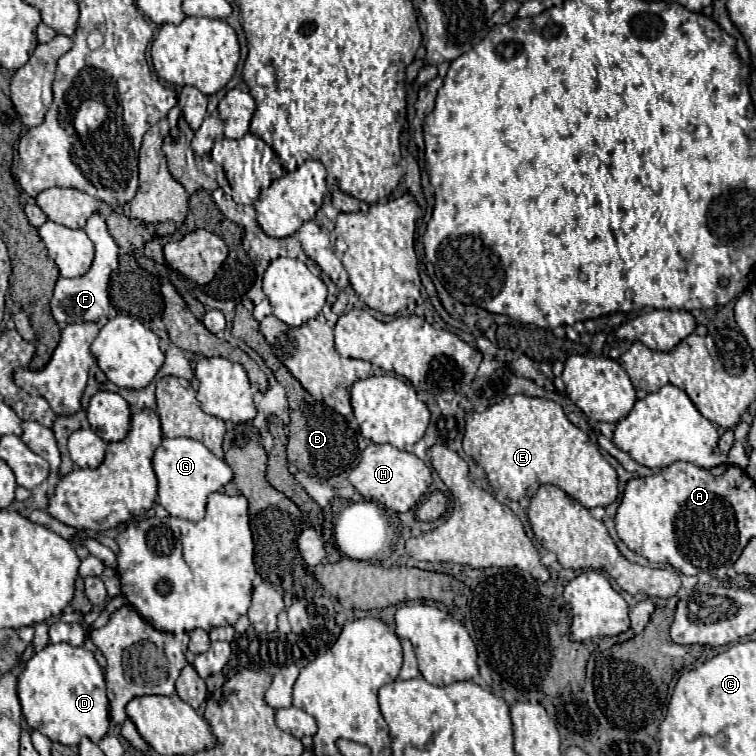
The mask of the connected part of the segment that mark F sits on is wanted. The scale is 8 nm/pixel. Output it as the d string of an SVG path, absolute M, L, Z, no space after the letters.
M93 215L87 221L85 233L95 243L95 259L93 259L91 269L85 275L73 277L73 279L65 279L65 277L57 279L55 293L51 299L51 313L59 325L65 325L65 323L69 325L69 323L77 323L77 321L97 321L101 315L107 315L107 309L109 309L107 287L109 287L111 271L117 269L119 247L113 241L113 237L109 235L109 231L105 227L105 219L101 215Z

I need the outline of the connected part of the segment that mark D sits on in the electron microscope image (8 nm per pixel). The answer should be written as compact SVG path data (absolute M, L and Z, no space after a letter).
M69 643L53 645L37 651L19 675L19 701L23 717L31 729L41 731L51 741L63 745L79 745L83 737L99 743L109 729L109 701L105 691L103 669L93 653Z

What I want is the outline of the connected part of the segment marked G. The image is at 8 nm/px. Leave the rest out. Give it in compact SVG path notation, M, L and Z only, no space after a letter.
M165 437L153 455L153 469L159 479L159 503L171 517L187 521L201 521L205 517L207 497L213 491L221 491L233 479L233 471L223 459L217 459L201 441L187 437Z

